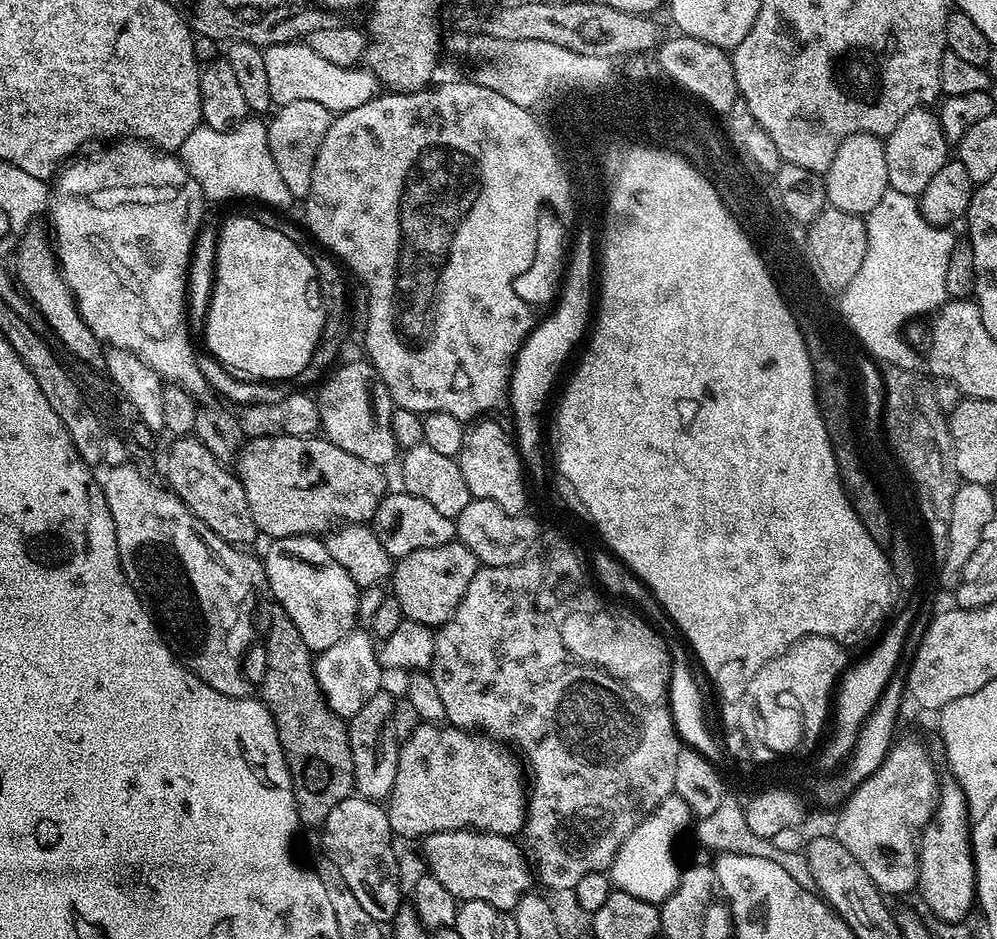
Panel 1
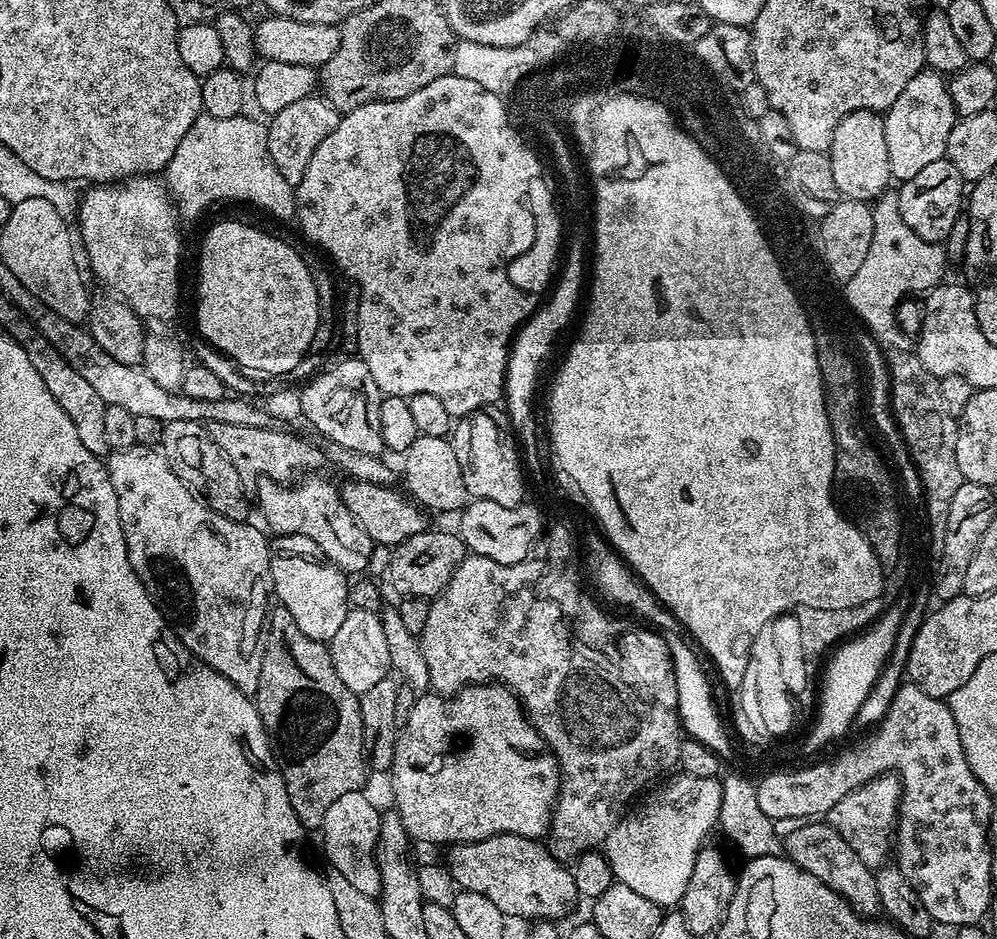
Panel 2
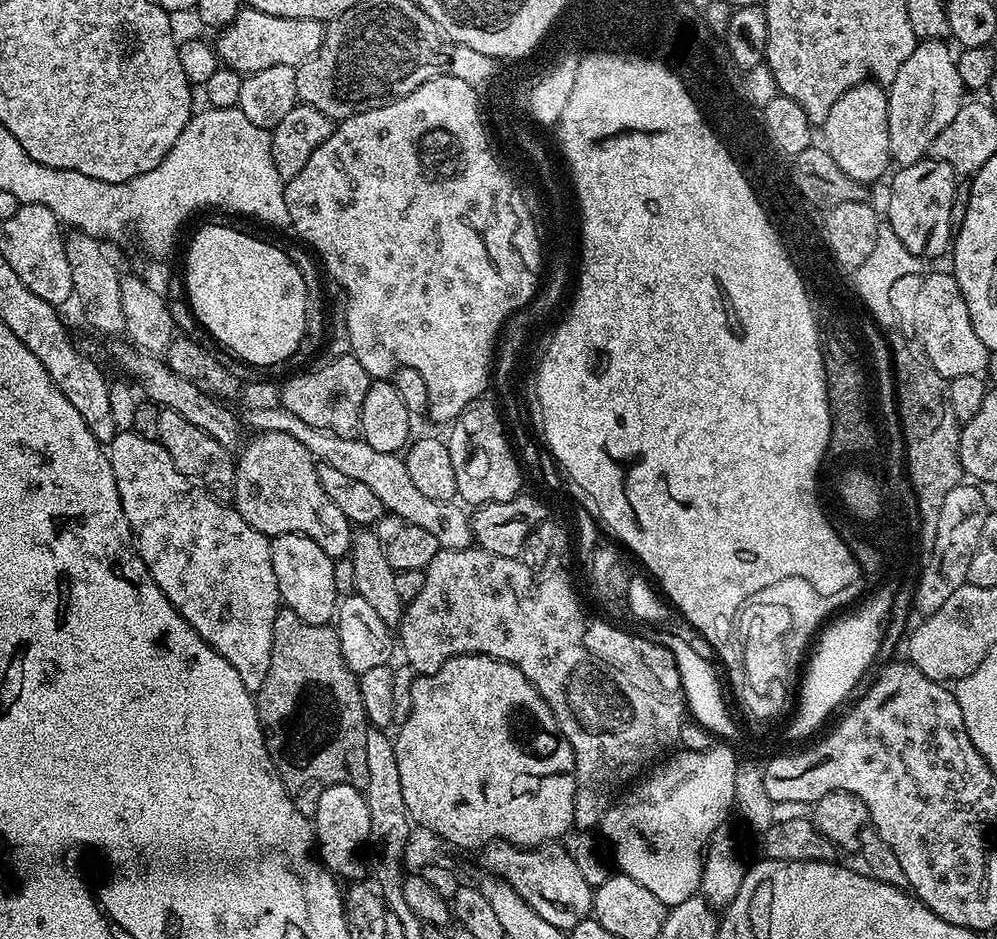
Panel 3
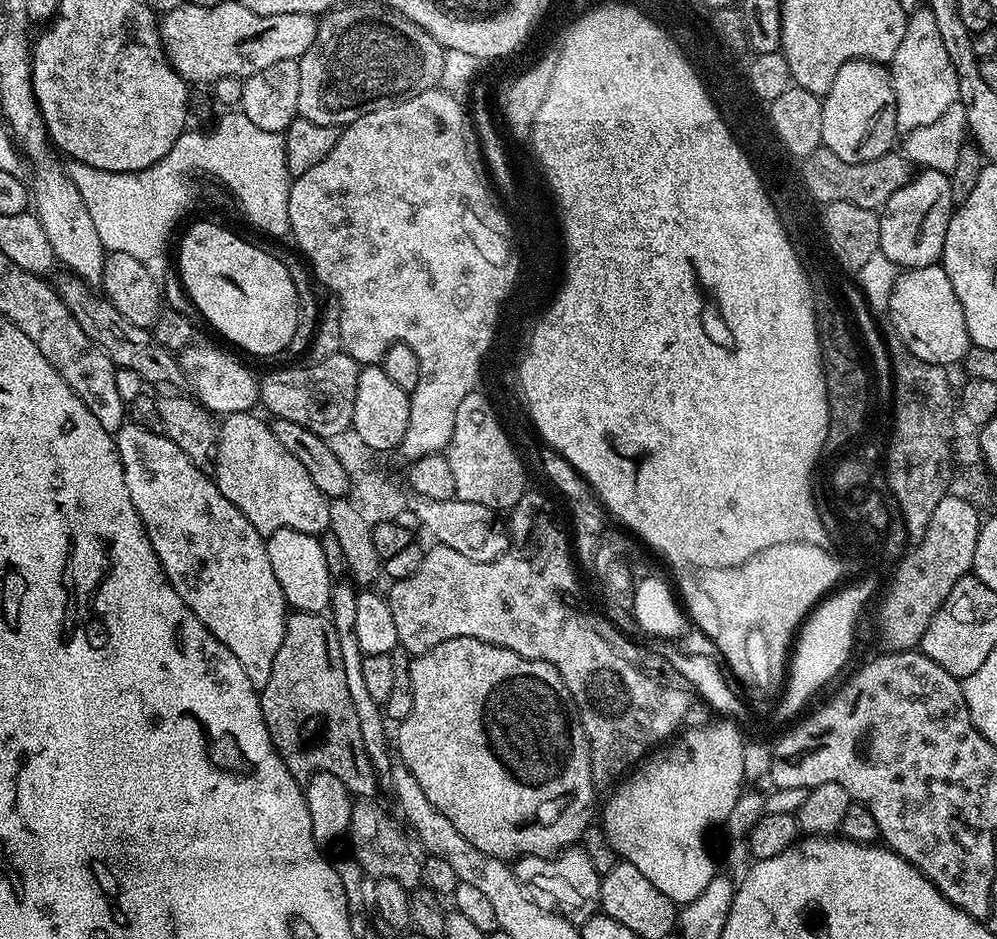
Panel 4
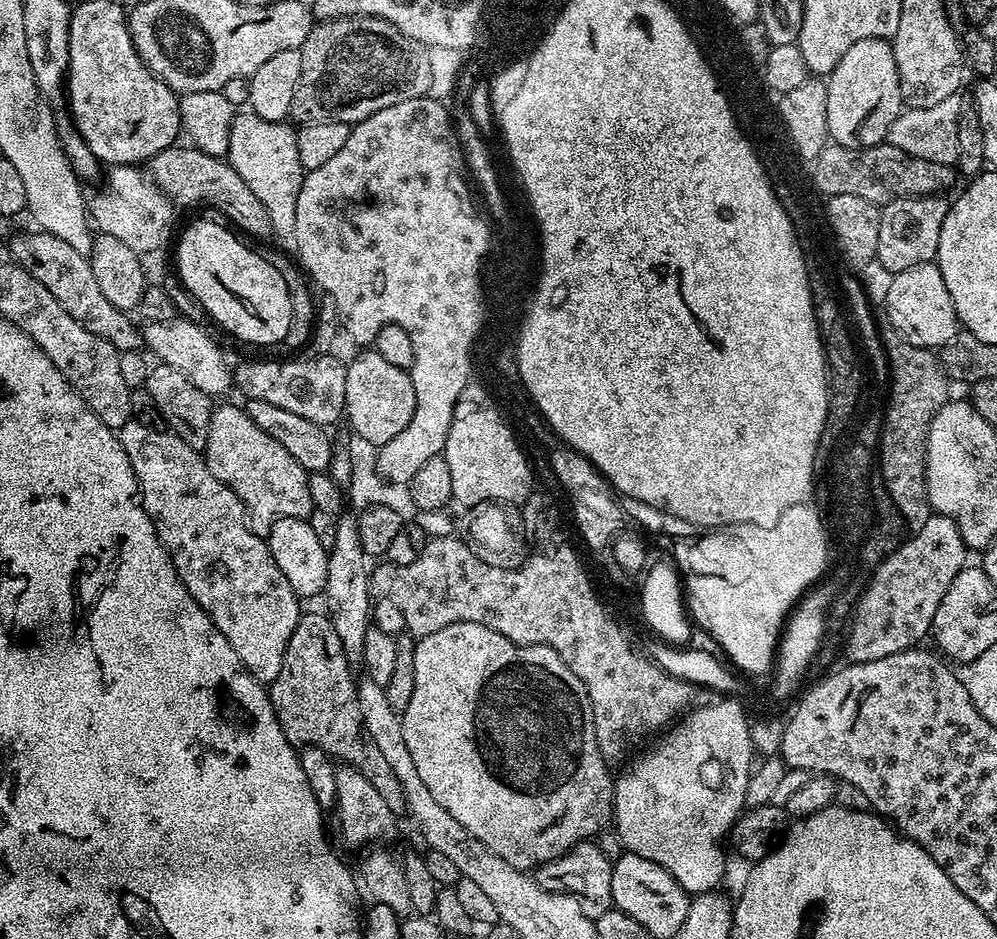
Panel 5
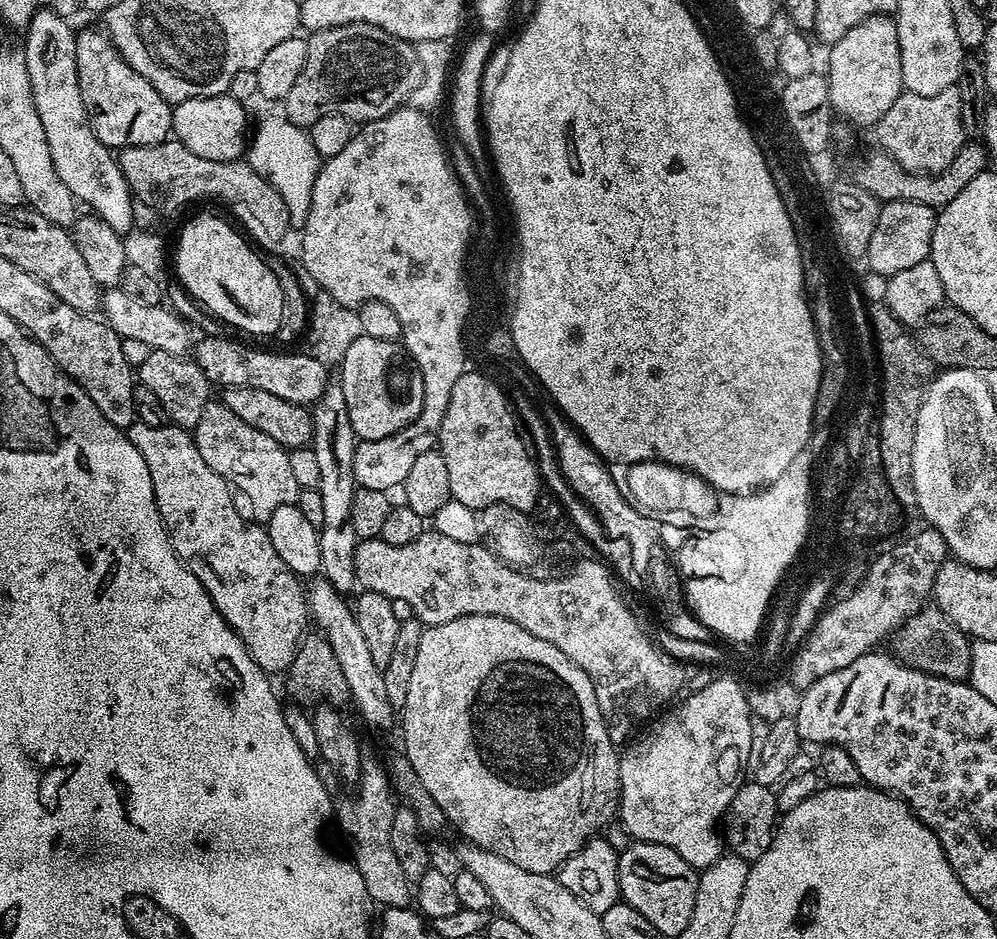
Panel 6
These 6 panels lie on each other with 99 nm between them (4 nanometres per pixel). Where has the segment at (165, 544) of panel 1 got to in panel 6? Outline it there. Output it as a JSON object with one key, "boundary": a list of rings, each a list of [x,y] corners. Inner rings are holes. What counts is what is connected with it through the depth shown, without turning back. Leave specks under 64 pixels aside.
{"boundary":[[[169,422],[162,426],[135,423],[127,429],[146,458],[158,514],[176,555],[202,582],[214,606],[242,638],[250,658],[269,674],[287,673],[296,649],[306,635],[310,613],[301,577],[295,576],[278,558],[267,527],[246,518],[232,501],[233,489],[198,454],[195,439],[185,429]]]}

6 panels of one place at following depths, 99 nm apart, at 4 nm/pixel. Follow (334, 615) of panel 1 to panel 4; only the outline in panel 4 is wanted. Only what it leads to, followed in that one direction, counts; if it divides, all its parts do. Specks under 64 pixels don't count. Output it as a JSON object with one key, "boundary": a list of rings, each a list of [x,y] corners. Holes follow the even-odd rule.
{"boundary":[[[283,528],[267,537],[266,543],[274,578],[278,578],[278,586],[282,586],[284,602],[289,609],[323,613],[332,597],[334,577],[326,566],[326,557],[322,554],[319,539],[310,534],[302,534],[298,530]]]}

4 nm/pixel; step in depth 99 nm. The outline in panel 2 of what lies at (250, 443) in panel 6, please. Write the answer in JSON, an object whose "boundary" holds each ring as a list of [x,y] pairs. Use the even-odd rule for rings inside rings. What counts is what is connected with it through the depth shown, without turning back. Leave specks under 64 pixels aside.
{"boundary":[[[312,478],[292,483],[261,479],[255,485],[254,504],[255,507],[256,504],[260,507],[260,512],[268,523],[267,531],[276,536],[310,538],[310,542],[316,543],[318,550],[322,550],[322,554],[326,554],[326,558],[330,558],[330,562],[334,562],[334,566],[341,568],[344,573],[367,573],[364,571],[367,570],[374,551],[370,534],[366,534],[366,530],[358,526],[354,514],[346,510],[340,497],[340,489],[335,483],[332,485],[328,480],[308,479]]]}

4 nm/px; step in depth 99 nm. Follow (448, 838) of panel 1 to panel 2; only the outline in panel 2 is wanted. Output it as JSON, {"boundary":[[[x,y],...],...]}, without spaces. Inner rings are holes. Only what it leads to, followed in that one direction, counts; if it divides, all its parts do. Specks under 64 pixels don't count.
{"boundary":[[[506,834],[469,844],[453,844],[447,849],[446,867],[457,889],[490,898],[490,902],[494,902],[494,906],[498,906],[498,910],[502,910],[505,917],[521,916],[524,920],[530,920],[529,922],[556,922],[559,921],[559,916],[566,915],[576,902],[578,903],[575,878],[573,869],[557,860],[551,851],[545,845],[543,848],[540,843],[539,839],[531,840],[525,836]]]}

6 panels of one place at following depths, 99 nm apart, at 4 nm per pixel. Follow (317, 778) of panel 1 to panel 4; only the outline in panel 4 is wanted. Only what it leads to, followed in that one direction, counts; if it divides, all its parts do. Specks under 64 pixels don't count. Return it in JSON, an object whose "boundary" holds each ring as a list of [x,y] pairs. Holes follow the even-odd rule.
{"boundary":[[[293,611],[284,622],[282,646],[274,654],[274,666],[270,670],[270,682],[259,689],[260,709],[266,722],[266,730],[272,739],[276,753],[282,758],[286,770],[297,778],[307,778],[316,772],[334,774],[338,782],[347,786],[356,798],[372,798],[378,785],[378,777],[363,745],[361,727],[350,702],[346,686],[346,669],[342,667],[342,646],[331,619],[319,612]]]}

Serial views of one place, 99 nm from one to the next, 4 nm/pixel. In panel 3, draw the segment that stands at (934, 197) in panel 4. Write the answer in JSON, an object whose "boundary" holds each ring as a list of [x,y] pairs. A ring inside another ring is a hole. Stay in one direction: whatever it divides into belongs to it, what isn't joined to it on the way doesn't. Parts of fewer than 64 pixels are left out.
{"boundary":[[[925,158],[918,163],[899,167],[890,188],[886,222],[898,240],[915,256],[929,258],[947,253],[954,229],[950,224],[952,197],[958,183],[958,174],[948,163]]]}

